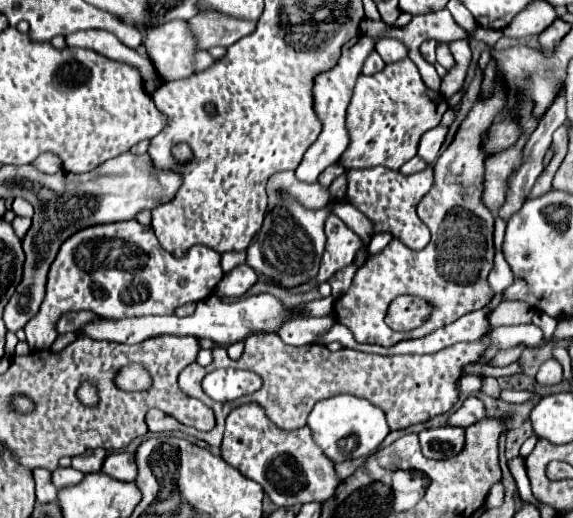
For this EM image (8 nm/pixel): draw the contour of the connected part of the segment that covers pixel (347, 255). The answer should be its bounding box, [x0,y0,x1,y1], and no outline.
[316,215,364,283]

